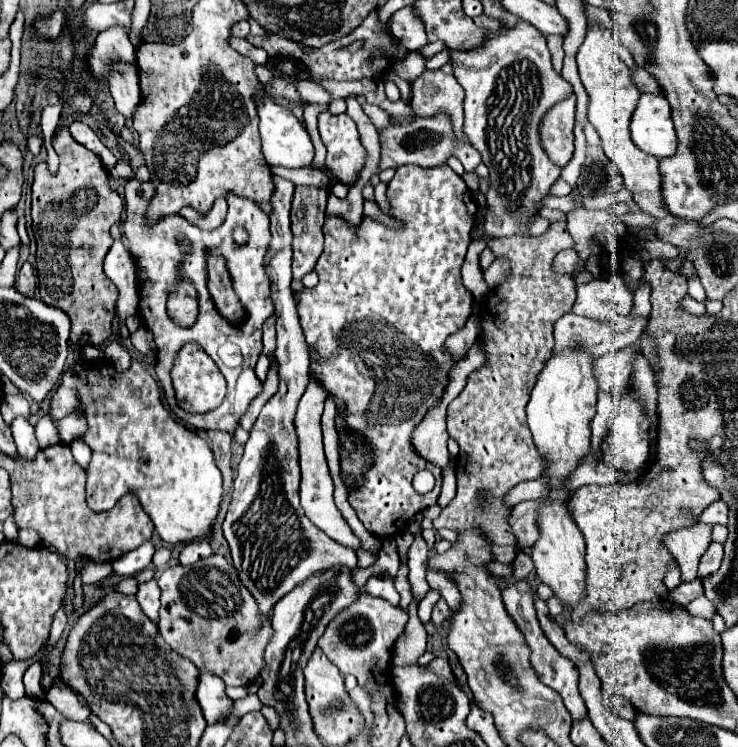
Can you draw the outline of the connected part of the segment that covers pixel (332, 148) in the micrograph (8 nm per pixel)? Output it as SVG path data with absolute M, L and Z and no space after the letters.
M322 111L318 115L318 129L328 149L326 169L340 183L350 185L356 175L364 169L368 157L360 141L356 123L346 113L332 115L330 111Z

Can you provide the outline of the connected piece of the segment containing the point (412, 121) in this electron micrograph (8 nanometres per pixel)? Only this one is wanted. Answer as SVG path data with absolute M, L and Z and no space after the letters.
M360 79L360 81L348 81L348 83L346 81L320 81L320 85L324 85L332 93L332 99L348 97L350 91L354 91L354 93L362 95L370 105L378 105L392 117L392 127L380 131L380 143L382 143L380 169L390 169L390 167L398 169L402 165L418 165L424 169L432 169L432 167L446 165L446 161L452 157L452 151L456 151L458 137L452 131L452 121L448 119L448 115L440 113L434 117L420 119L418 115L414 115L414 109L410 105L406 105L404 101L390 103L386 99L382 79L378 79L378 81L376 79Z

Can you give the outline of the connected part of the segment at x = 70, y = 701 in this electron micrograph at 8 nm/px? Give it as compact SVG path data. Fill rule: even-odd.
M52 685L50 691L46 693L46 699L48 699L58 711L62 711L70 721L90 723L90 719L88 719L88 709L82 707L82 703L80 703L78 697L74 695L74 691L70 691L70 689L56 689L56 685Z

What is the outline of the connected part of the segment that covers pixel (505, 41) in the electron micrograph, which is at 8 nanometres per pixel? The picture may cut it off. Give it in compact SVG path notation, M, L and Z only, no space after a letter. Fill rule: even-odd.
M522 21L512 31L486 41L484 47L478 47L476 51L466 51L466 53L452 51L450 61L454 65L454 77L466 91L464 133L466 133L468 141L480 151L482 161L490 169L490 191L486 195L490 213L484 223L484 238L474 239L469 244L468 255L466 255L461 268L464 287L471 291L476 300L480 301L485 299L490 291L479 265L479 255L486 247L488 239L490 237L508 237L508 235L518 235L518 233L528 235L522 229L522 223L532 215L532 211L530 211L532 203L542 199L544 195L548 195L550 185L560 177L560 167L556 167L556 163L552 163L552 159L548 159L548 155L544 155L544 147L540 143L540 119L544 119L546 111L552 109L552 105L560 103L560 99L564 99L566 95L572 95L572 85L568 81L564 81L552 69L546 39L542 37L542 33L536 27L532 27L526 21Z

